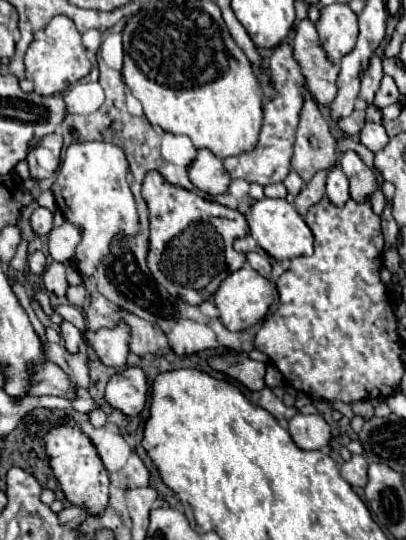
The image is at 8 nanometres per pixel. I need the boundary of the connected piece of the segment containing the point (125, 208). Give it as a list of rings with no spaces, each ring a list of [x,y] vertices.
[[[78,141],[72,143],[64,153],[58,177],[52,185],[52,193],[62,215],[82,231],[82,241],[76,247],[72,263],[84,277],[96,273],[104,255],[110,253],[110,241],[116,237],[132,237],[140,233],[136,201],[126,181],[126,173],[126,153],[114,143]]]

